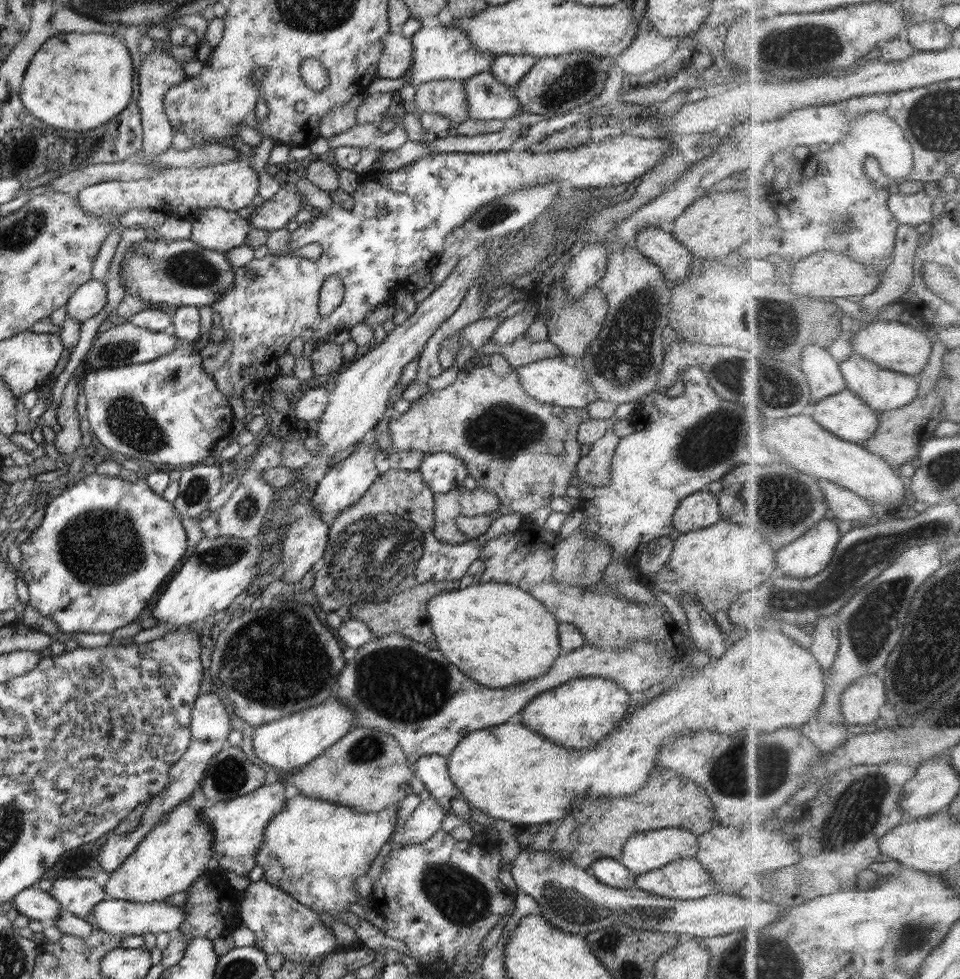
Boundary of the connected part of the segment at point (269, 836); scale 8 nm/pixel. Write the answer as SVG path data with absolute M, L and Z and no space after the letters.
M303 794L286 799L282 810L264 829L264 838L256 854L256 865L264 870L263 879L292 895L298 902L316 912L327 912L332 918L343 922L341 914L349 910L348 905L358 903L359 894L355 880L367 874L380 848L389 842L394 833L396 817L401 802L391 804L380 812L356 812L347 806L308 798Z

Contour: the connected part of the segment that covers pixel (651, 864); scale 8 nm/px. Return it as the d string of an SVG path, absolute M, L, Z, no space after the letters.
M660 827L656 830L633 834L622 847L621 864L635 875L639 875L684 858L695 858L698 849L697 834L682 827Z

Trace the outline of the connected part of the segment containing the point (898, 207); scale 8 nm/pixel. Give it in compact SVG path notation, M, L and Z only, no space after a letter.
M924 190L916 194L899 192L891 195L889 206L901 224L920 226L925 222L933 222L934 199Z

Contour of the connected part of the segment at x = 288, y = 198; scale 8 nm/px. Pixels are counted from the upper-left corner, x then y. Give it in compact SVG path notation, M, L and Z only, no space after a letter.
M280 189L271 199L257 206L249 218L250 225L258 230L284 229L297 212L306 207L305 198L298 193Z

